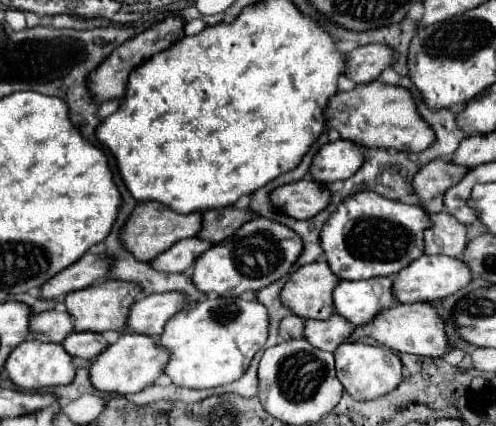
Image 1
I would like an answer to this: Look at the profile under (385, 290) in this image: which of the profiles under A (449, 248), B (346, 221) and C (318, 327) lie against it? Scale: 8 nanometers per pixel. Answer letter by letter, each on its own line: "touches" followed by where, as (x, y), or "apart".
A: apart
B: touches (366, 278)
C: touches (345, 319)

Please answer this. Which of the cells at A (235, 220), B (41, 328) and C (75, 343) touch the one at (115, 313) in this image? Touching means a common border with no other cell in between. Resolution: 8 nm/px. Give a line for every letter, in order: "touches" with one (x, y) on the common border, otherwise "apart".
A: apart
B: touches (73, 319)
C: touches (88, 330)

